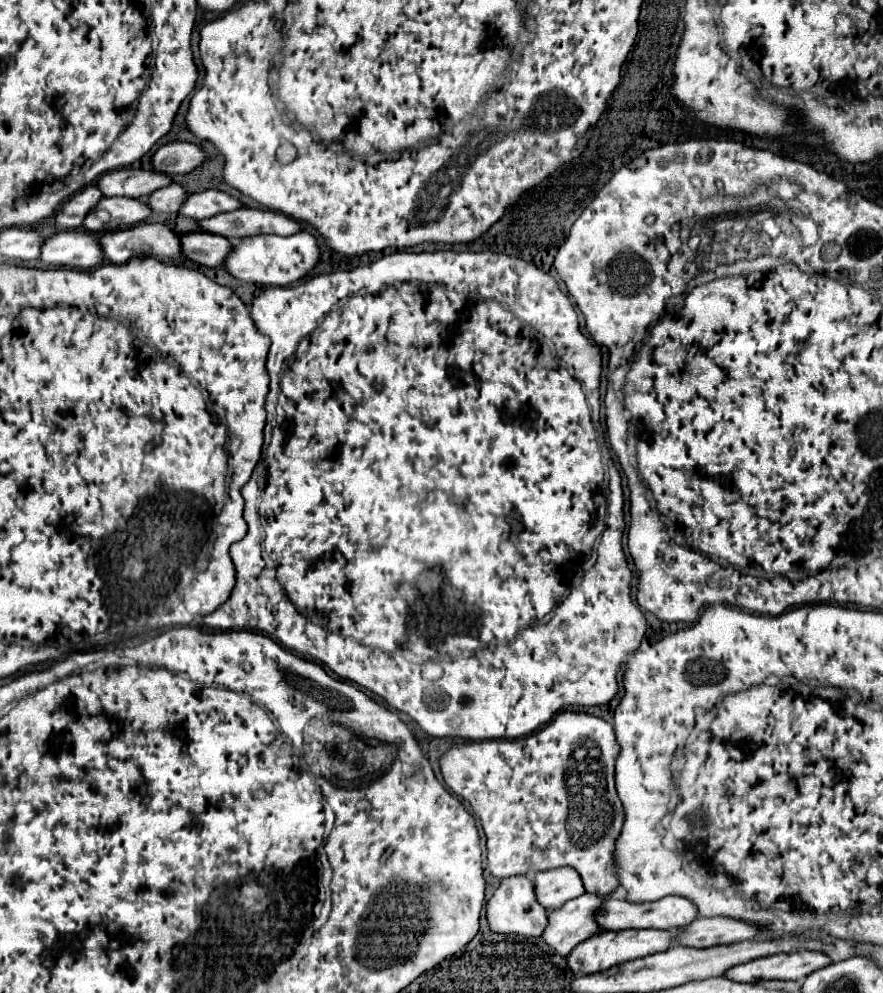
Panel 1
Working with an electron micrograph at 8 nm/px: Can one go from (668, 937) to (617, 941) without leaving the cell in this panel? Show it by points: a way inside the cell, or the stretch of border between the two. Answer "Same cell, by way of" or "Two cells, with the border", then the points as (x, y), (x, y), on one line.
Same cell, by way of (632, 946)

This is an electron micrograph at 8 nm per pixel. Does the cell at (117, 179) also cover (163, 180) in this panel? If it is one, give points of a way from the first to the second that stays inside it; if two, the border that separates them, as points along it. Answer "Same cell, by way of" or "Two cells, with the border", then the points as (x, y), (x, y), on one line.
Same cell, by way of (125, 173)

